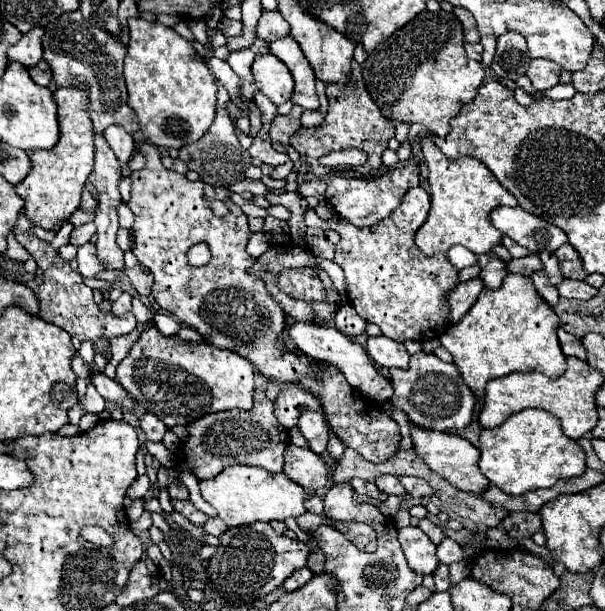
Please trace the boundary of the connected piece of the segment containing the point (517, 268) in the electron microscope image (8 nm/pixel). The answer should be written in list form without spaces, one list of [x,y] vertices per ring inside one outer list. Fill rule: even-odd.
[[[536,254],[524,256],[524,258],[514,258],[506,264],[506,270],[510,274],[522,274],[522,276],[530,276],[532,272],[540,270],[540,258]]]

